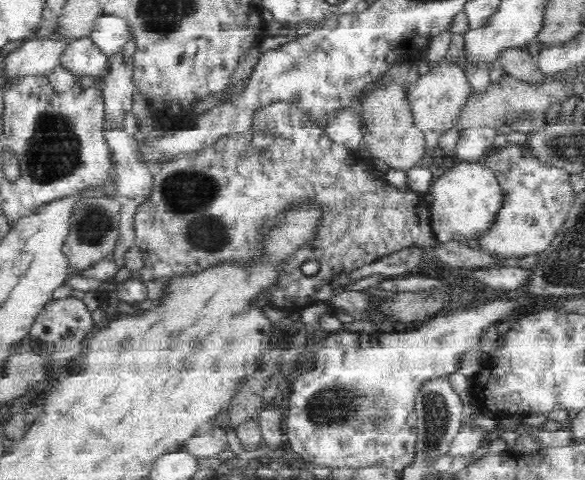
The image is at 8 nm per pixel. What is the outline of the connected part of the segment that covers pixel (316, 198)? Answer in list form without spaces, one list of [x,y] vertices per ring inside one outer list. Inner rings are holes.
[[[271,102],[251,117],[250,127],[246,131],[224,135],[190,157],[180,156],[170,165],[155,171],[153,177],[151,196],[140,203],[134,214],[134,245],[142,254],[141,280],[147,287],[149,299],[160,300],[178,278],[188,278],[188,275],[223,266],[226,262],[244,268],[263,264],[269,255],[267,241],[271,231],[285,222],[288,212],[297,210],[292,207],[304,203],[312,203],[312,208],[320,212],[320,217],[310,237],[298,243],[292,253],[274,263],[278,279],[270,289],[260,293],[272,307],[278,307],[278,310],[290,315],[302,313],[308,306],[326,299],[320,297],[322,281],[330,284],[336,275],[342,279],[340,287],[344,287],[350,283],[346,275],[353,269],[410,245],[430,245],[435,239],[430,225],[429,204],[423,195],[410,189],[399,190],[389,186],[365,154],[332,141],[324,124],[318,123],[305,109],[289,102]],[[258,132],[274,136],[268,147],[253,144],[254,134]],[[314,259],[318,260],[320,270],[316,275],[305,275],[300,267]]]

